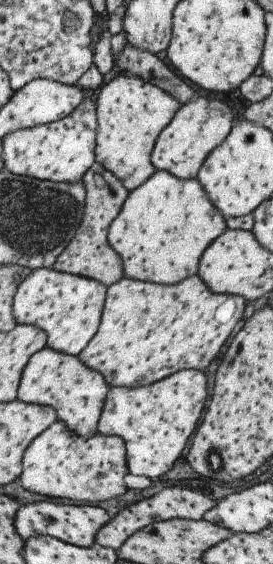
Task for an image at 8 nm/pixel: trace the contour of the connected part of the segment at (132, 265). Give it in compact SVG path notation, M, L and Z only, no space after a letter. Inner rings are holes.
M156 170L154 175L129 193L120 213L110 224L107 238L122 258L123 277L170 285L199 273L202 254L227 230L225 221L197 177L183 180L166 170Z

